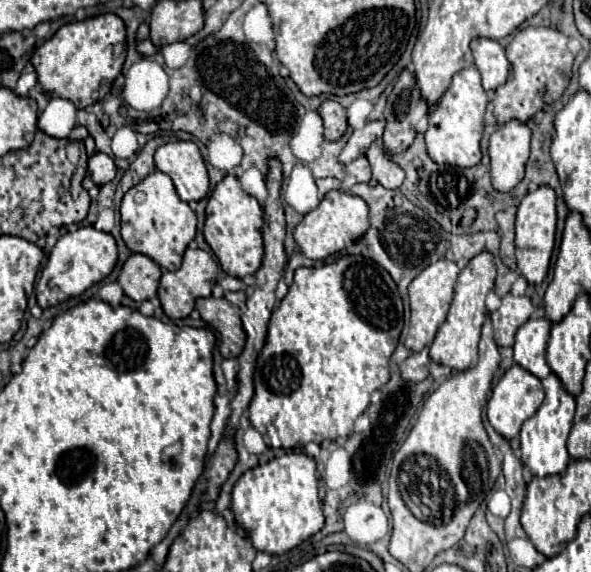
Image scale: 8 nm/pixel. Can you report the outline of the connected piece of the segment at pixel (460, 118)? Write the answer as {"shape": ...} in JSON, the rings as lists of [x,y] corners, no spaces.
{"shape":[[[475,66],[463,68],[453,76],[451,86],[441,96],[441,100],[429,110],[429,128],[425,132],[427,152],[431,160],[437,164],[449,164],[449,166],[477,166],[481,162],[481,134],[483,134],[483,116],[487,106],[487,94],[481,86],[481,74]]]}

